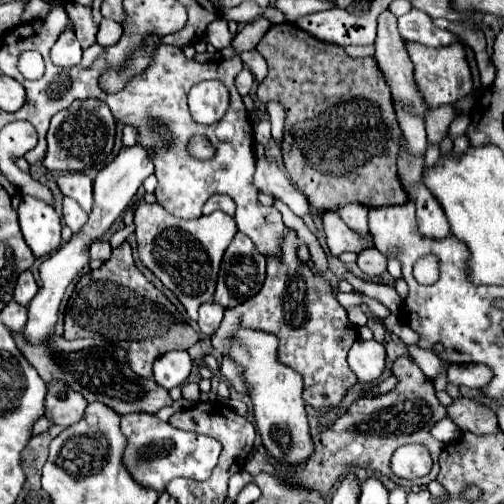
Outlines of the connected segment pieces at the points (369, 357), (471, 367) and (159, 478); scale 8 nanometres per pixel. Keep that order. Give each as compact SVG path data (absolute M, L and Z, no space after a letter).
M356 339L348 351L348 365L360 381L372 383L384 371L384 357L386 357L386 351L378 341Z
M451 364L447 371L448 383L480 389L493 377L492 370L480 364Z
M148 413L124 415L120 421L120 429L126 437L122 461L128 473L132 475L134 481L138 481L138 485L156 489L158 493L164 493L168 481L172 481L174 477L188 477L196 481L208 479L222 449L222 445L212 437L174 429Z

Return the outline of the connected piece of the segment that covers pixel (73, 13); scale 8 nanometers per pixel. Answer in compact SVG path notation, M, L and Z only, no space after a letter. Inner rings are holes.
M70 3L68 7L64 7L70 21L74 23L76 29L76 37L82 43L82 49L86 49L88 45L92 45L96 41L96 31L98 27L92 23L92 15L90 15L90 7L82 7L78 3Z

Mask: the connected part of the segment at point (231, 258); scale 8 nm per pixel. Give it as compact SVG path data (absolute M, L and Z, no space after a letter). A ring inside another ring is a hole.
M236 233L234 243L230 243L222 259L214 301L226 309L248 301L248 297L260 291L264 275L266 257L256 251L246 235Z

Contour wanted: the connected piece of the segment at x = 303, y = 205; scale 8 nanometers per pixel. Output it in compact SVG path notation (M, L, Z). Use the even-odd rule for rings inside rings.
M260 159L256 163L256 173L252 177L252 185L256 185L258 193L266 193L284 201L298 217L304 217L310 209L306 197L290 183L288 175L276 167L276 163L268 159Z

